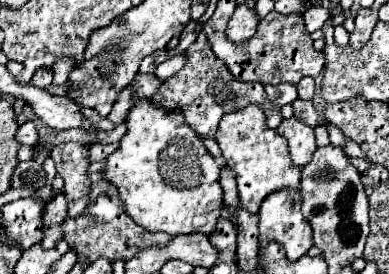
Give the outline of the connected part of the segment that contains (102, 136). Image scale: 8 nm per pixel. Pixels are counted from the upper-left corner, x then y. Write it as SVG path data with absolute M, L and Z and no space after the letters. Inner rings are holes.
M125 123L117 125L111 132L97 130L97 143L100 144L117 143L125 134L126 130L127 126Z

